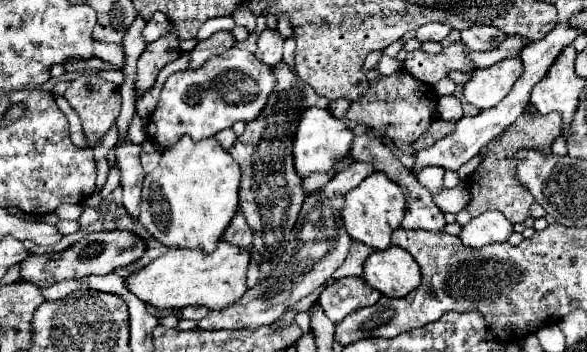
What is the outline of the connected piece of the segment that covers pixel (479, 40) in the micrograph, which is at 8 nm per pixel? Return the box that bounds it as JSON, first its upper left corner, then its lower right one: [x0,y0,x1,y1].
[461,26,507,52]

